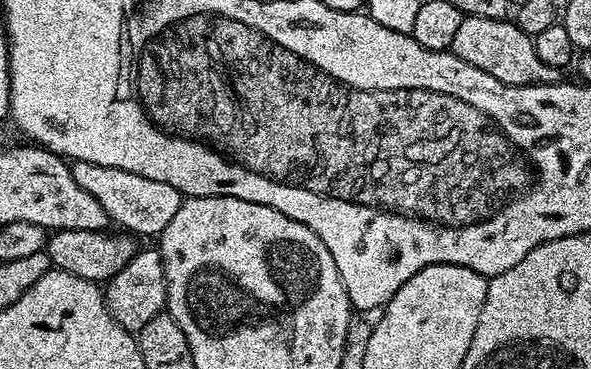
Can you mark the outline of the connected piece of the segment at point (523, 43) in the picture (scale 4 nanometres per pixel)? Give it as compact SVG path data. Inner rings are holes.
M463 16L460 30L456 33L456 38L452 38L449 51L468 66L476 66L476 70L484 70L484 74L492 74L492 78L506 85L557 84L560 80L559 69L540 62L534 38L524 30L520 30L517 23L510 18L497 20Z

